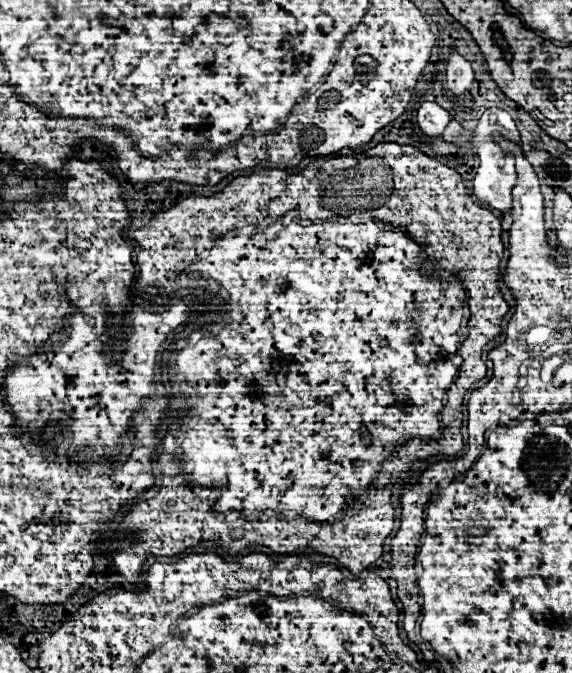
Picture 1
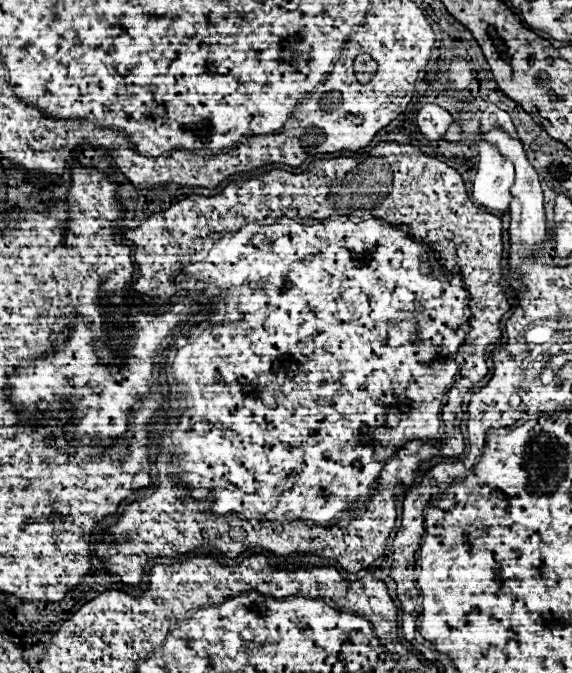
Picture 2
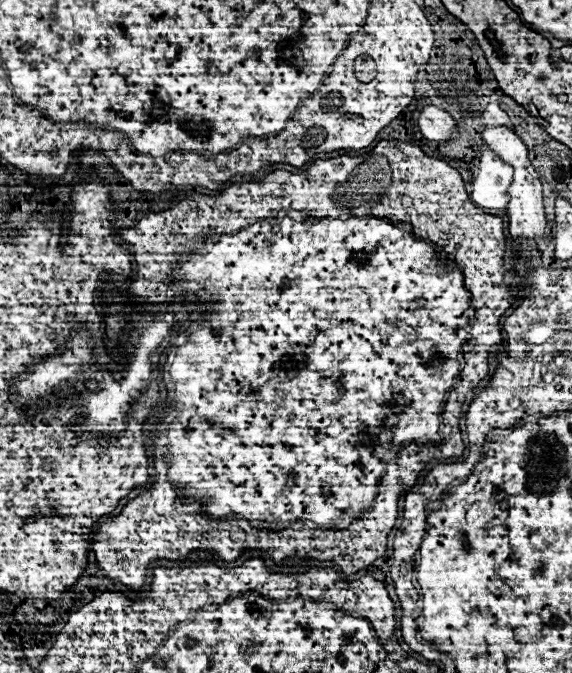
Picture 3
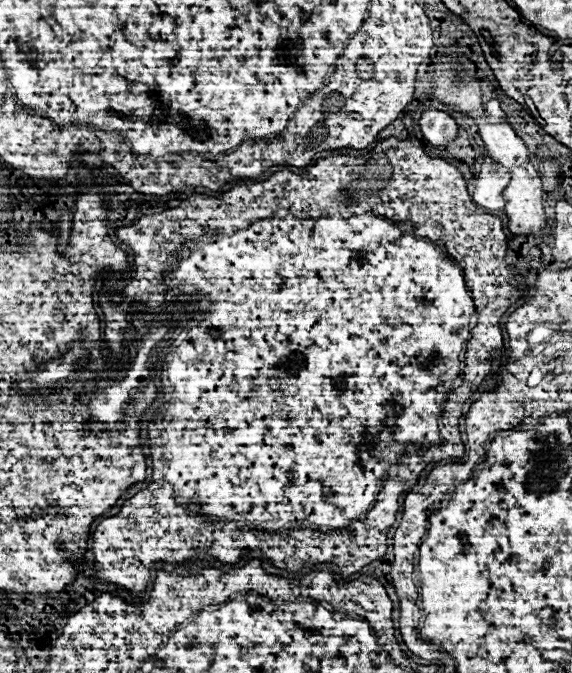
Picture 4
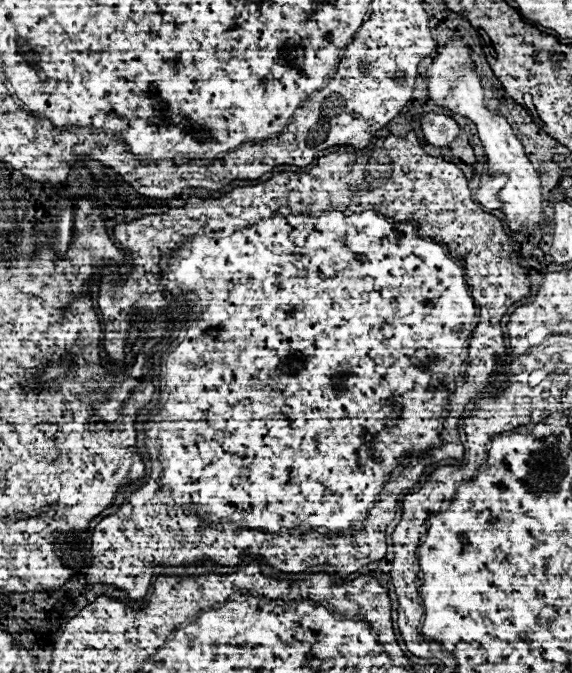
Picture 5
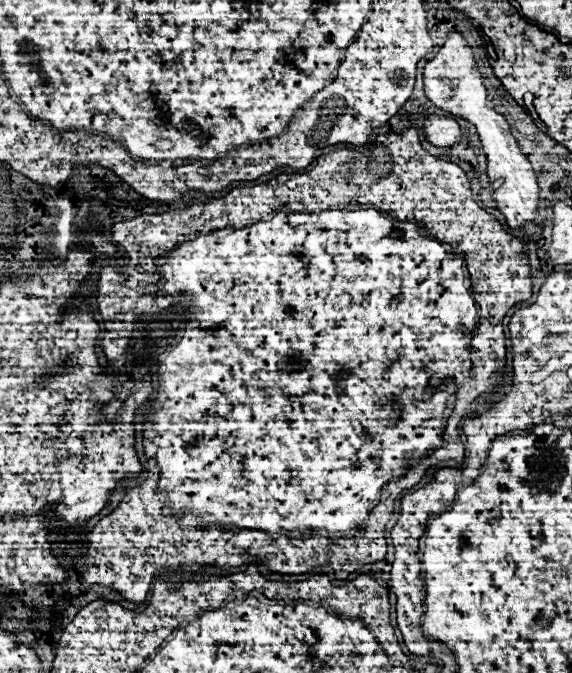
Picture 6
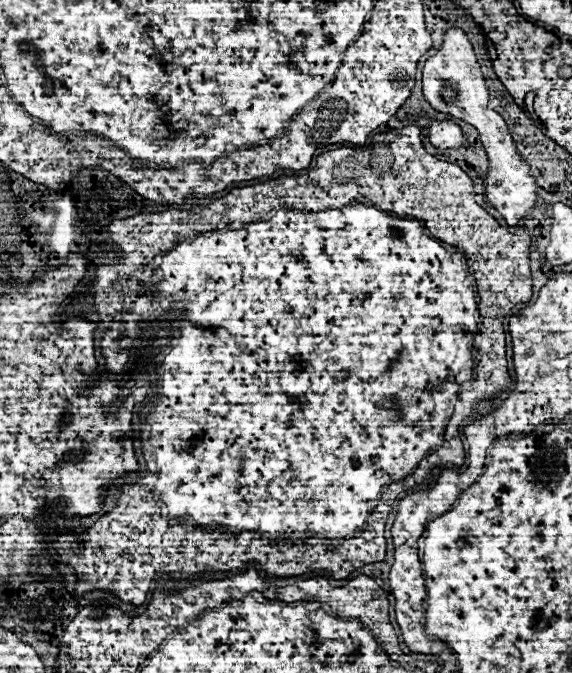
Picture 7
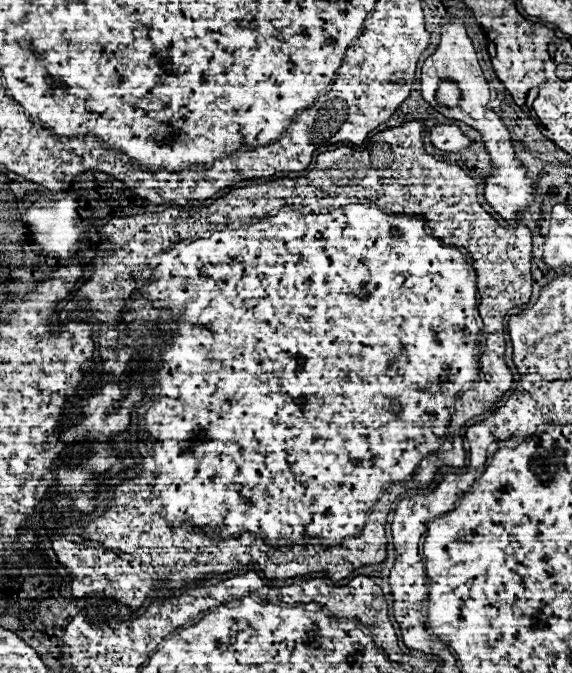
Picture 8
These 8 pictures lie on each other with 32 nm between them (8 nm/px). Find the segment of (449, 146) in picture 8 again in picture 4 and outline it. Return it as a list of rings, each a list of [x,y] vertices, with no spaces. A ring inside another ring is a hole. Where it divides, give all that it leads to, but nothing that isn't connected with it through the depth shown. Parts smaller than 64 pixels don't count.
[[[436,108],[424,110],[418,124],[420,124],[424,138],[432,146],[444,146],[444,144],[452,142],[458,134],[458,126],[456,126],[454,118],[442,110],[436,110]]]

